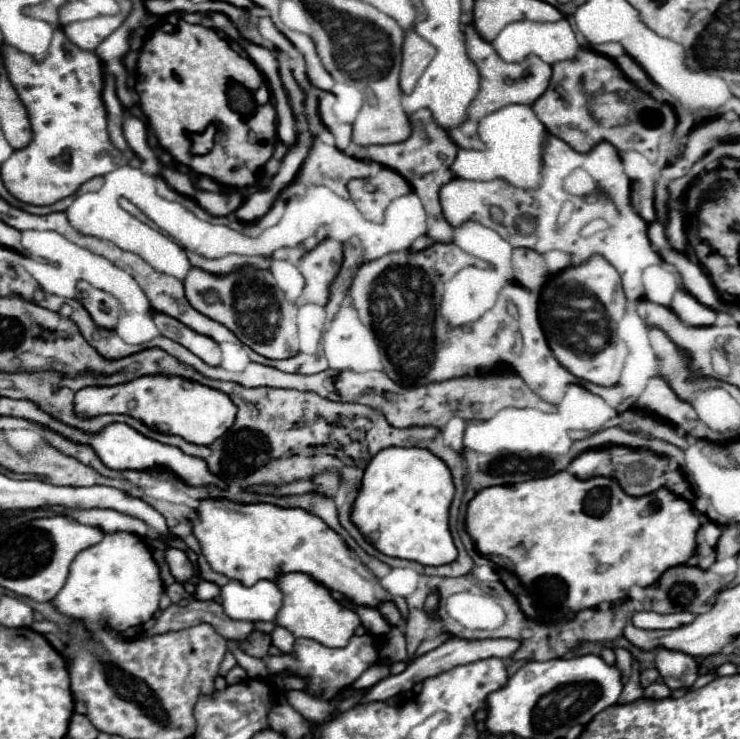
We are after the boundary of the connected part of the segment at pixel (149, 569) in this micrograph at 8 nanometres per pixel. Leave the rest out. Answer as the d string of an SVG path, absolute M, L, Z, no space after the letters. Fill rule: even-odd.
M105 533L105 537L97 543L91 545L89 549L83 549L75 561L69 567L69 577L65 587L57 593L57 597L53 599L53 603L57 605L57 609L65 615L69 615L71 619L83 621L91 631L99 627L99 621L107 621L109 627L113 627L115 631L125 631L133 625L141 625L145 621L149 621L149 617L155 615L155 611L159 609L159 597L163 593L163 581L159 577L159 567L151 557L149 547L145 545L145 541L133 533Z

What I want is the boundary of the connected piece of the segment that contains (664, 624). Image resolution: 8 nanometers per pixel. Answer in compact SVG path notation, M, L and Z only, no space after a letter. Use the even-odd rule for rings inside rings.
M635 611L631 617L631 623L639 629L675 629L681 625L687 625L695 619L691 613L669 613L661 615L655 611Z

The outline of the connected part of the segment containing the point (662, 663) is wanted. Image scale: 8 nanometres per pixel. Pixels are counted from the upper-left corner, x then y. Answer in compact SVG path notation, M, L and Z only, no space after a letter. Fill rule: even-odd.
M657 647L655 667L659 669L665 685L669 685L671 689L691 687L699 677L695 657L681 651L665 649L665 647Z

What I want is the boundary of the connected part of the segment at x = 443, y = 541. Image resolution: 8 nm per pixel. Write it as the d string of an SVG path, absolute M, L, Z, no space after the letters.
M381 449L365 469L351 521L389 557L435 567L453 563L457 559L457 547L449 531L453 495L455 485L449 467L429 449Z

